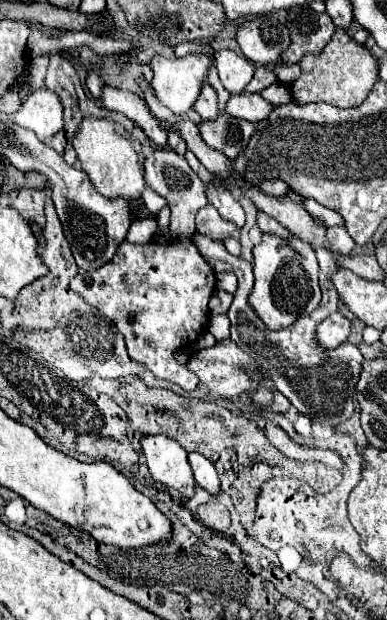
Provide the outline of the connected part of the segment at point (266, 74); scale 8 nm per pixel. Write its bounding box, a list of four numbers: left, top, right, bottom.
[245,66,277,92]

